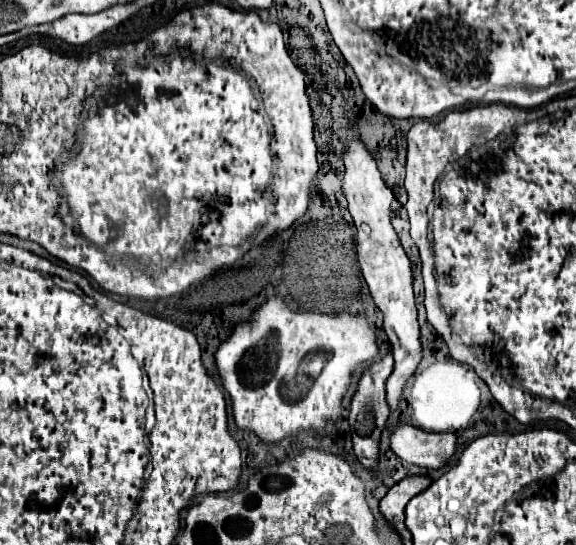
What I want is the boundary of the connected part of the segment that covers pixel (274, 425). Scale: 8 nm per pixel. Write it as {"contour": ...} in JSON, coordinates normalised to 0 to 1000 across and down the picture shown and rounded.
{"contour":[[[474,538],[457,552],[453,567],[439,571],[436,585],[415,589],[398,618],[380,629],[373,644],[373,677],[384,710],[401,728],[411,783],[439,791],[457,813],[484,813],[519,791],[564,787],[585,776],[595,750],[592,736],[609,710],[613,681],[623,666],[651,659],[655,644],[651,607],[630,574],[568,578],[550,571],[509,571],[488,541]]]}

